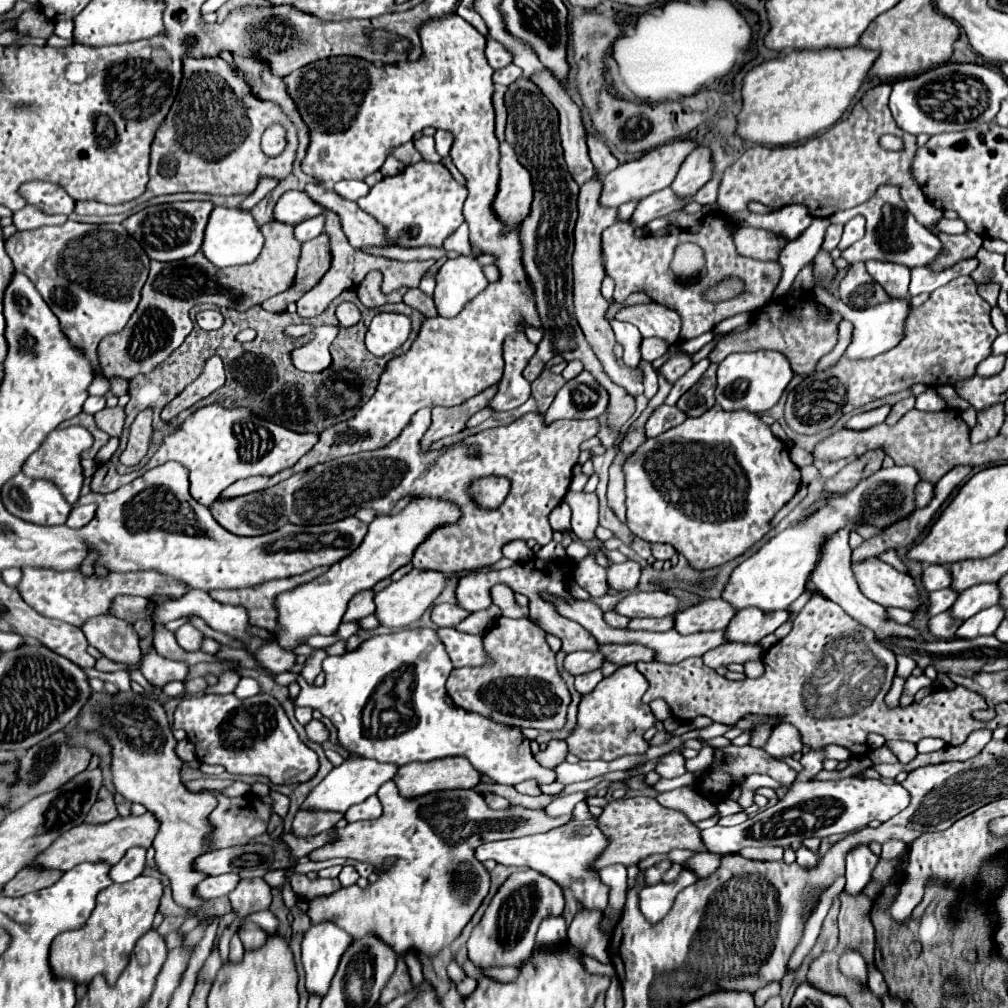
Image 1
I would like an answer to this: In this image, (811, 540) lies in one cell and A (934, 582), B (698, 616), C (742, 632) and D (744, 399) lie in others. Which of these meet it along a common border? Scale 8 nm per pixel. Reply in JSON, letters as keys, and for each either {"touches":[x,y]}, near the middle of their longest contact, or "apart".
{"A":"apart","B":{"touches":[731,605]},"C":{"touches":[761,609]},"D":"apart"}

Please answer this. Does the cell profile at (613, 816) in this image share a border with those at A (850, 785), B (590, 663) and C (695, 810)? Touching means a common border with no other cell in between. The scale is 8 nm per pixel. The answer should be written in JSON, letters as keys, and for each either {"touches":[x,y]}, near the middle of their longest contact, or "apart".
{"A":{"touches":[701,840]},"B":"apart","C":{"touches":[674,809]}}

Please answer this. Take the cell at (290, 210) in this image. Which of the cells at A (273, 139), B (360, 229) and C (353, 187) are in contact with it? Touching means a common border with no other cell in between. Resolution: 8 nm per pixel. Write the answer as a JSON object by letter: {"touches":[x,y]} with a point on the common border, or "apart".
{"A":"apart","B":{"touches":[313,200]},"C":"apart"}

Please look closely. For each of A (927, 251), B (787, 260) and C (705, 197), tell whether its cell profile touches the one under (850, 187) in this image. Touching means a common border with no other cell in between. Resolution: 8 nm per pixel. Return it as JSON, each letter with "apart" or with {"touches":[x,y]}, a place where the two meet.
{"A":{"touches":[902,204]},"B":{"touches":[821,217]},"C":{"touches":[719,188]}}

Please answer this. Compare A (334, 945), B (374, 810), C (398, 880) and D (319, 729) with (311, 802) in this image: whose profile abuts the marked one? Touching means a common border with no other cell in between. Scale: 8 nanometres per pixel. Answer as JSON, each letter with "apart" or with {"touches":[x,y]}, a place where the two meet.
{"A":"apart","B":{"touches":[359,802]},"C":{"touches":[383,784]},"D":"apart"}

